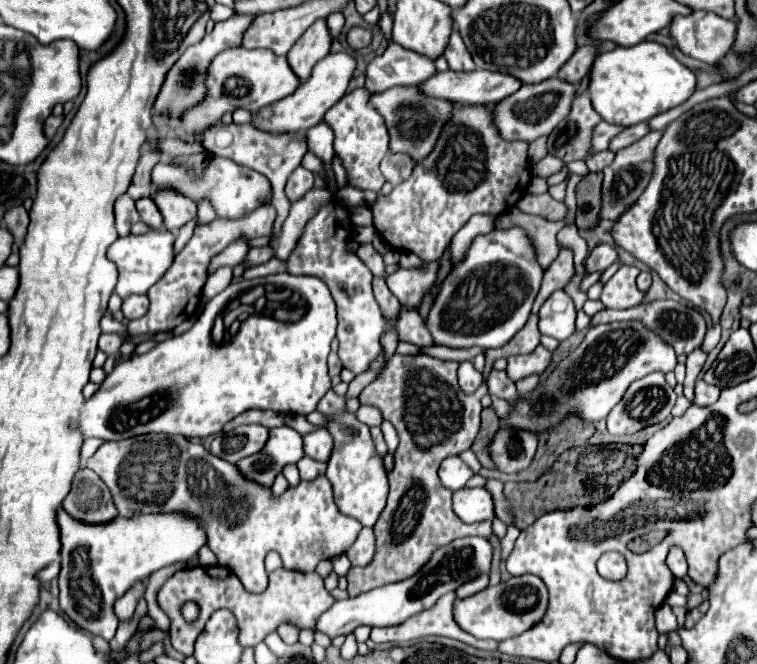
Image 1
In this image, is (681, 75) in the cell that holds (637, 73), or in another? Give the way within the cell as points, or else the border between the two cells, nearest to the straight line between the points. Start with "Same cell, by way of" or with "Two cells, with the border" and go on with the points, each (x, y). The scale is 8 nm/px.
Same cell, by way of (653, 74)

